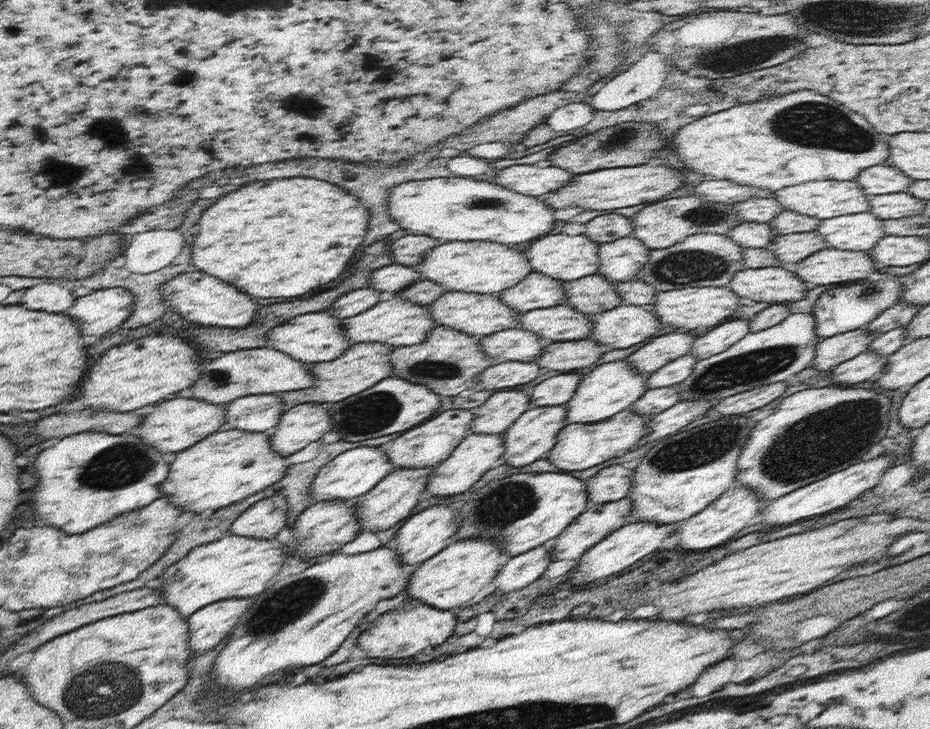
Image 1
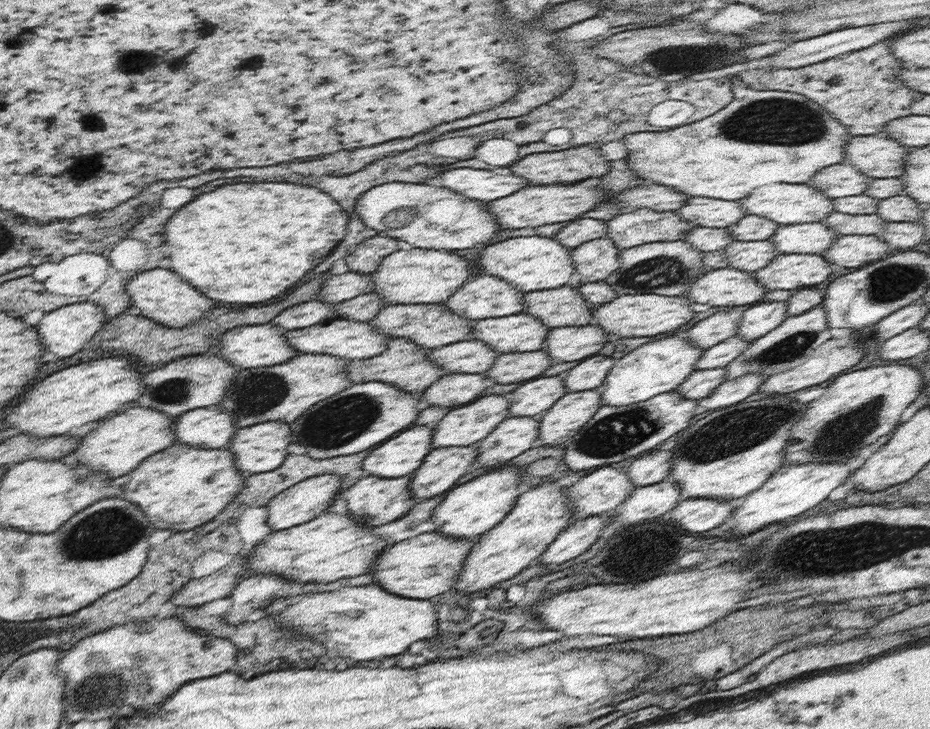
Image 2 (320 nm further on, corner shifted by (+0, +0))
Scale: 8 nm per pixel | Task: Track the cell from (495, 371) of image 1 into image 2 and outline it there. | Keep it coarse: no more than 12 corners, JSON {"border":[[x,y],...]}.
{"border":[[485,373],[444,374],[426,392],[431,406],[474,402],[490,379]]}

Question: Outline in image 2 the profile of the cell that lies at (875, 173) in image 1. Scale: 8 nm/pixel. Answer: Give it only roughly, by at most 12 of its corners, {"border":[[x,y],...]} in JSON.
{"border":[[852,163],[822,168],[808,184],[833,199],[864,193]]}

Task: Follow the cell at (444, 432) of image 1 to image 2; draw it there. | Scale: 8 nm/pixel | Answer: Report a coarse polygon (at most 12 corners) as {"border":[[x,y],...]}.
{"border":[[508,395],[452,408],[432,448],[470,446],[510,417]]}

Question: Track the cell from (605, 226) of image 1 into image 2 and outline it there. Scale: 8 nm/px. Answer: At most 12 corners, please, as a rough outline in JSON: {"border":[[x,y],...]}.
{"border":[[580,216],[560,225],[555,239],[571,250],[607,236],[604,220]]}

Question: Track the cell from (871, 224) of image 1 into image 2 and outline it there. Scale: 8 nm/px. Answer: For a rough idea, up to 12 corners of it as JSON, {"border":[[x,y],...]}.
{"border":[[823,222],[780,225],[780,254],[826,252],[838,238]]}

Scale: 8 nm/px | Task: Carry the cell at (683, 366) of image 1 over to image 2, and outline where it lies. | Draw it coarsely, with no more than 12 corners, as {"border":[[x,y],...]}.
{"border":[[734,335],[705,349],[697,369],[724,368],[749,346]]}

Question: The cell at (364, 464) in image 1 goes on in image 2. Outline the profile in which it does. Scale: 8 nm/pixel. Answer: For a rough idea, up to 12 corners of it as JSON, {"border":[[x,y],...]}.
{"border":[[432,428],[401,431],[368,452],[380,478],[413,473],[430,452]]}

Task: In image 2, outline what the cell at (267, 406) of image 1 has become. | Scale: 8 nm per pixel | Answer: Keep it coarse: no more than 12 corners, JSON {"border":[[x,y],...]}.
{"border":[[218,405],[184,412],[176,442],[220,449],[232,442],[235,418]]}

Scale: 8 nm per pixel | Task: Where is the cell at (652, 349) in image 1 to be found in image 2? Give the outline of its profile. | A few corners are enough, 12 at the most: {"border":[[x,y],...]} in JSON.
{"border":[[728,310],[685,327],[690,344],[707,349],[736,335]]}

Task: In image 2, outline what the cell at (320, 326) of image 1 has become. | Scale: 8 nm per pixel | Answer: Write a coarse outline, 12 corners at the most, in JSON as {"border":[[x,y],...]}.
{"border":[[271,324],[224,332],[216,353],[240,369],[298,354]]}

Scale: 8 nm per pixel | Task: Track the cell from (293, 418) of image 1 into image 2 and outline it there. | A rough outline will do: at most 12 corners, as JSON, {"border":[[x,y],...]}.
{"border":[[283,420],[235,430],[244,477],[278,468],[293,442]]}

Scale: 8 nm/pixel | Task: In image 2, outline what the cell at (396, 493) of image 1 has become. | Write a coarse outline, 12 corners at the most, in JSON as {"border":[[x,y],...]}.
{"border":[[477,444],[436,448],[413,472],[412,498],[452,489],[474,468]]}

